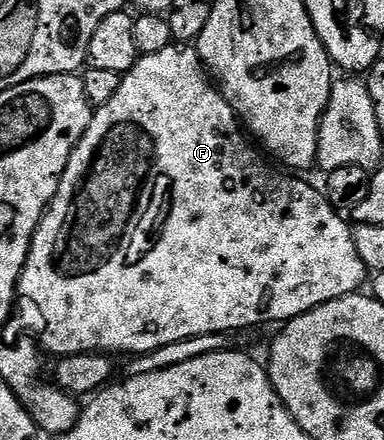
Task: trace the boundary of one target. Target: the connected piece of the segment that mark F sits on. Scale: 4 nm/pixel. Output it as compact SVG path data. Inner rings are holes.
M170 46L167 50L159 50L159 54L141 56L137 63L134 64L133 69L122 75L121 85L119 86L119 91L115 93L115 98L111 98L111 102L100 105L100 107L94 111L91 122L83 134L83 138L77 143L75 150L71 154L71 158L67 162L67 170L59 182L59 190L55 194L55 198L49 203L49 209L46 210L45 217L39 222L39 226L35 230L33 241L31 242L31 250L27 254L27 262L23 266L23 274L21 275L19 285L19 316L21 312L22 326L30 328L33 332L37 332L33 334L35 334L38 345L40 345L46 353L54 352L54 357L57 358L70 356L71 354L83 354L84 352L104 352L106 354L129 352L128 354L140 354L142 352L154 352L163 346L167 346L171 342L183 342L187 338L195 338L196 336L206 336L207 334L215 334L216 332L232 334L232 332L239 331L240 328L253 328L256 324L269 324L272 320L288 322L294 320L297 316L303 315L304 312L311 311L312 308L318 308L327 302L331 302L335 298L354 295L354 293L360 289L357 287L359 287L364 280L366 283L367 269L363 258L359 258L359 250L355 250L355 238L353 237L353 228L351 227L350 221L346 219L342 213L338 212L337 209L329 205L329 200L325 197L325 193L320 187L312 188L307 181L296 180L296 178L293 177L296 175L286 174L284 171L281 171L282 173L276 172L276 170L272 168L274 165L270 163L268 159L265 161L264 158L266 159L266 157L254 147L250 137L243 131L233 107L230 106L225 100L225 97L222 96L220 87L214 83L205 65L201 63L201 55L197 53L196 47Z

